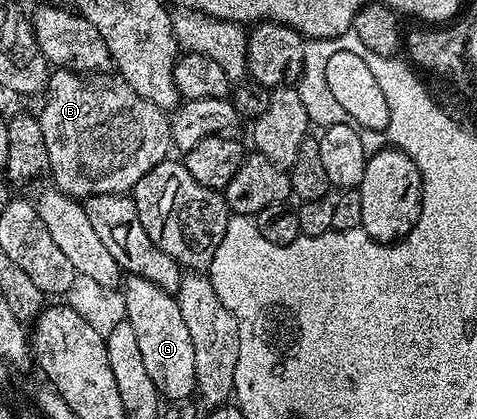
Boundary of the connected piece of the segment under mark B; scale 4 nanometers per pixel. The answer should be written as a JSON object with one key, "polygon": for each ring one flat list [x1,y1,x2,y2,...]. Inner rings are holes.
{"polygon":[[55,67,46,81,46,101,38,116,40,130,44,130,44,146,48,146,49,175,54,176,53,187,79,202,85,202,89,196,96,194,129,193,136,182,152,170,152,166,167,159,172,152,170,116,163,109,140,98,140,94,136,94,136,90,127,84,93,84,90,80,93,79,72,72,69,67]]}

